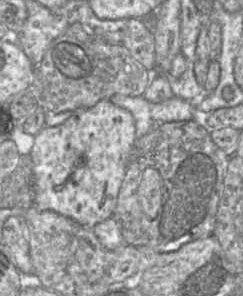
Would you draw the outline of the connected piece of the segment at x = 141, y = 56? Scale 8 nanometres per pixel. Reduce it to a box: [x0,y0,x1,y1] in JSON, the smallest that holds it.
[121,19,156,69]

